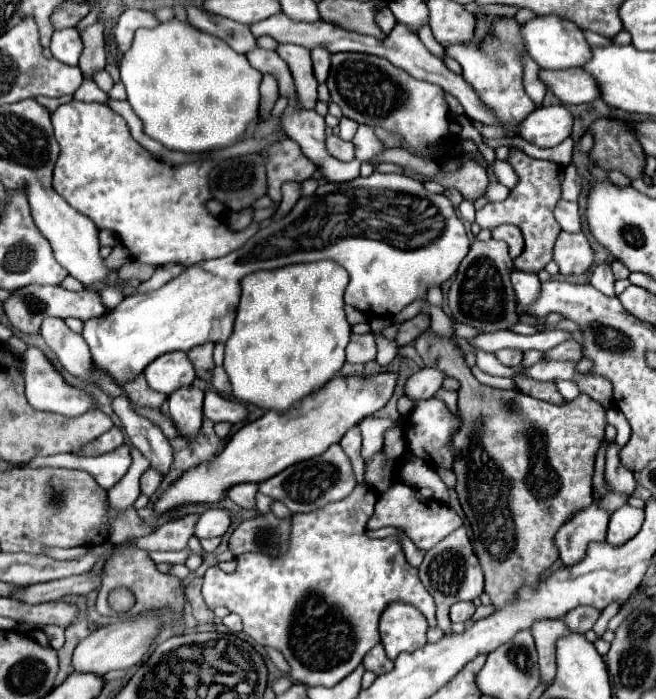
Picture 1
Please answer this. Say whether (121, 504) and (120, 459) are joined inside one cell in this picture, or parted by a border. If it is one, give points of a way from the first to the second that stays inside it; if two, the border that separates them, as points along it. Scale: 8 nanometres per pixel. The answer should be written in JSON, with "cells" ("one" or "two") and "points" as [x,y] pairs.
{"cells":"two","points":[[108,491],[114,488],[129,471],[132,464],[131,448]]}

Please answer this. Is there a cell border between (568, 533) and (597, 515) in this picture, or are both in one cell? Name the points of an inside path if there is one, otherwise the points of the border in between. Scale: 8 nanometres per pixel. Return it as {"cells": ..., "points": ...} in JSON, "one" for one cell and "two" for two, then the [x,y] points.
{"cells":"one","points":[[572,527]]}

